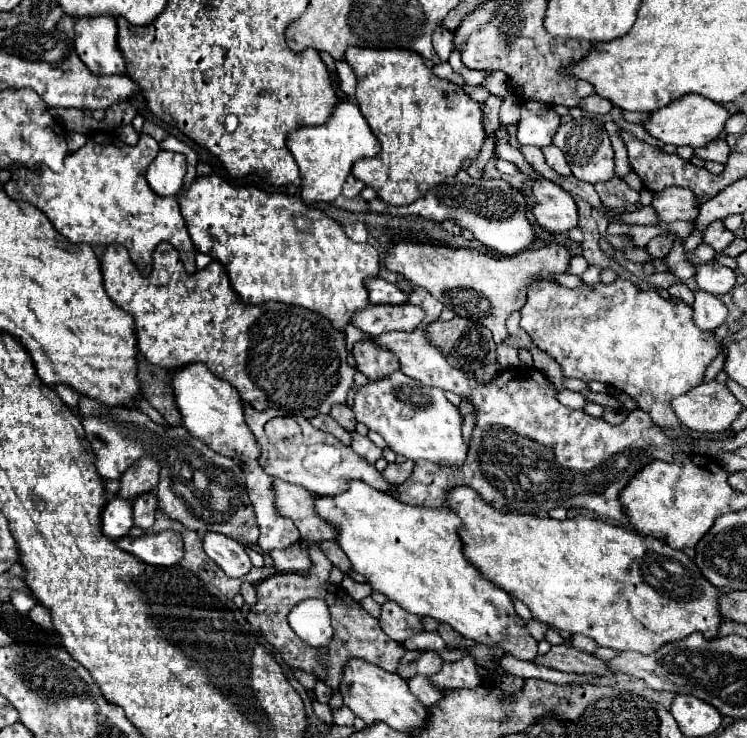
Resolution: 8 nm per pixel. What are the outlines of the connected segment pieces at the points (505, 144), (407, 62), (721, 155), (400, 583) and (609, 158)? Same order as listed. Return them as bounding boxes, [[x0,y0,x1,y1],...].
[[495,123,515,163],[345,47,485,205],[695,141,729,163],[315,481,537,661],[553,117,615,183]]

